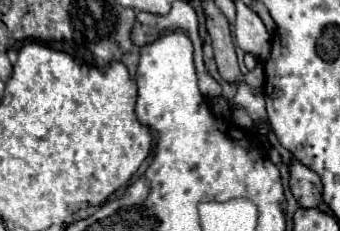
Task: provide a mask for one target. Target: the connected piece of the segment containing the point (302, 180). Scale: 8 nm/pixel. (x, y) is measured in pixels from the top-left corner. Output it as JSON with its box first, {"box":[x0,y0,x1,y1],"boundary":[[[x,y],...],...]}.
{"box":[290,161,322,209],"boundary":[[[294,161],[290,165],[290,189],[298,203],[306,209],[318,207],[322,203],[322,181],[318,173]]]}

